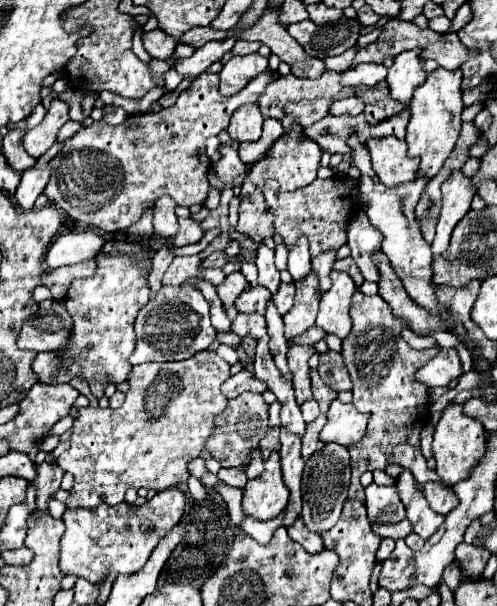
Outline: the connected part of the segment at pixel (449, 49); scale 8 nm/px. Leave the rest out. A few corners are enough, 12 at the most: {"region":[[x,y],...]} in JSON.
{"region":[[390,19],[380,39],[356,51],[360,63],[384,63],[404,51],[458,69],[474,53],[458,35]]}

